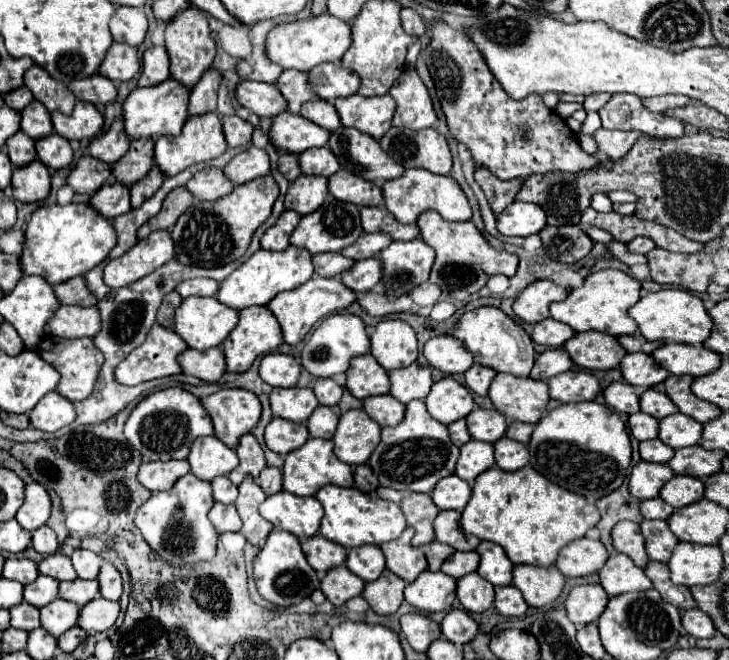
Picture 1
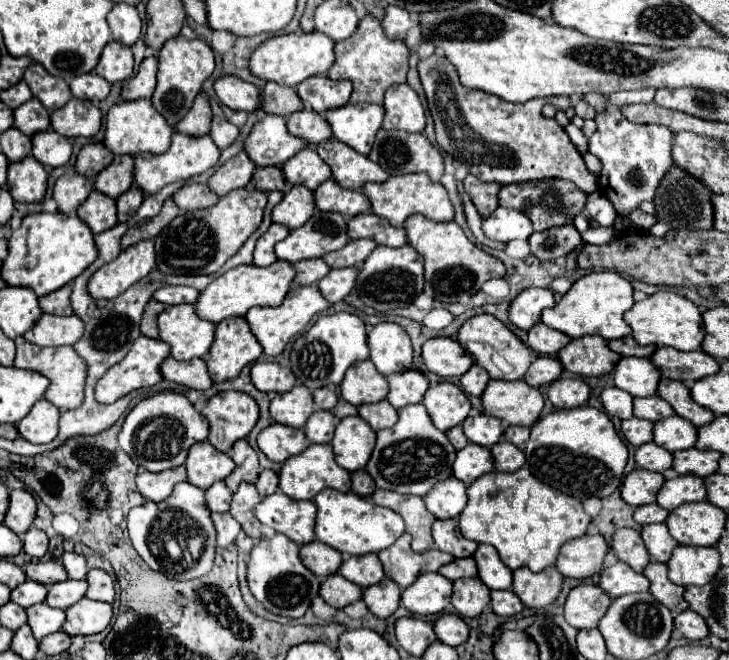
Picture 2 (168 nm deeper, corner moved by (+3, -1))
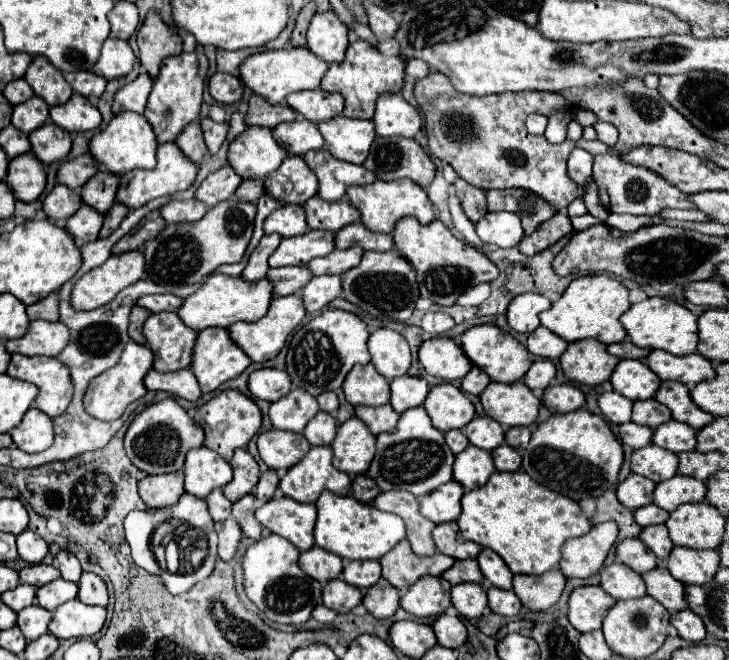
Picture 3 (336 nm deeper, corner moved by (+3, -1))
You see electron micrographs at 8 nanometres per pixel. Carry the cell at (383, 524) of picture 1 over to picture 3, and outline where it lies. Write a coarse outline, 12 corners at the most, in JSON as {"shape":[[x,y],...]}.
{"shape":[[323,492],[315,544],[379,560],[405,538],[397,514]]}

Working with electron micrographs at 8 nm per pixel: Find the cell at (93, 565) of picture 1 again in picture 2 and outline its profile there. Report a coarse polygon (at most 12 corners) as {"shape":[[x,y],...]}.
{"shape":[[65,552],[61,562],[71,580],[83,580],[89,572],[81,554]]}

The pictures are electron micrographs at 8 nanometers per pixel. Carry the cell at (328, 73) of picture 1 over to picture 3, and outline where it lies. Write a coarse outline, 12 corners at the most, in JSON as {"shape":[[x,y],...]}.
{"shape":[[289,94],[285,102],[313,124],[343,110],[341,94]]}

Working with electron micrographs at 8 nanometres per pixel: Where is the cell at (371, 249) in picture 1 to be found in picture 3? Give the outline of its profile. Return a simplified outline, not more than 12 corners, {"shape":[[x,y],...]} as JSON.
{"shape":[[361,248],[333,250],[307,266],[313,276],[345,274],[363,256]]}

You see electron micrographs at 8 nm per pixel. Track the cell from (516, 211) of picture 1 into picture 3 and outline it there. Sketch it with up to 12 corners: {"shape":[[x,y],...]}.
{"shape":[[485,214],[477,236],[497,248],[517,246],[523,238],[519,216]]}

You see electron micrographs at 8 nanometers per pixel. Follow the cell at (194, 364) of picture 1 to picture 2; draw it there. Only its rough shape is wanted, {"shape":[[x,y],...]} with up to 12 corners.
{"shape":[[203,358],[161,364],[165,380],[195,390],[213,386]]}

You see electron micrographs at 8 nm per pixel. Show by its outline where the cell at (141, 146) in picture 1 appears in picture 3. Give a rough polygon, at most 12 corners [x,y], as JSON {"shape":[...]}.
{"shape":[[97,172],[81,200],[99,214],[115,204],[117,176]]}

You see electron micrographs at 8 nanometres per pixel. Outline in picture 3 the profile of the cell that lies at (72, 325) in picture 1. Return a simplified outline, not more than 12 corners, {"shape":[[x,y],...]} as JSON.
{"shape":[[33,320],[9,354],[57,356],[69,342],[61,322]]}

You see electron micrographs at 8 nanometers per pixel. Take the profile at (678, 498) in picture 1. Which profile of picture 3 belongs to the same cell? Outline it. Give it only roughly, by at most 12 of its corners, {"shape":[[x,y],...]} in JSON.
{"shape":[[677,474],[659,482],[653,502],[667,512],[701,502],[707,486]]}

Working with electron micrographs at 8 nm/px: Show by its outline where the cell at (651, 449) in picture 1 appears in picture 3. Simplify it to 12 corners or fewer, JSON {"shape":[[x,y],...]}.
{"shape":[[655,444],[635,450],[631,472],[655,484],[677,474],[679,458]]}

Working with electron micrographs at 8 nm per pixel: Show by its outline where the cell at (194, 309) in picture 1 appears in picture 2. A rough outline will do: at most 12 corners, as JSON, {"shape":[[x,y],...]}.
{"shape":[[195,304],[167,306],[159,338],[177,360],[203,358],[215,322]]}

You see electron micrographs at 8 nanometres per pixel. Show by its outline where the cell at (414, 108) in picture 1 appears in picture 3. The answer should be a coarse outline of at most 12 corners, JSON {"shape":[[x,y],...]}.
{"shape":[[383,94],[377,136],[413,138],[419,112],[401,94]]}

